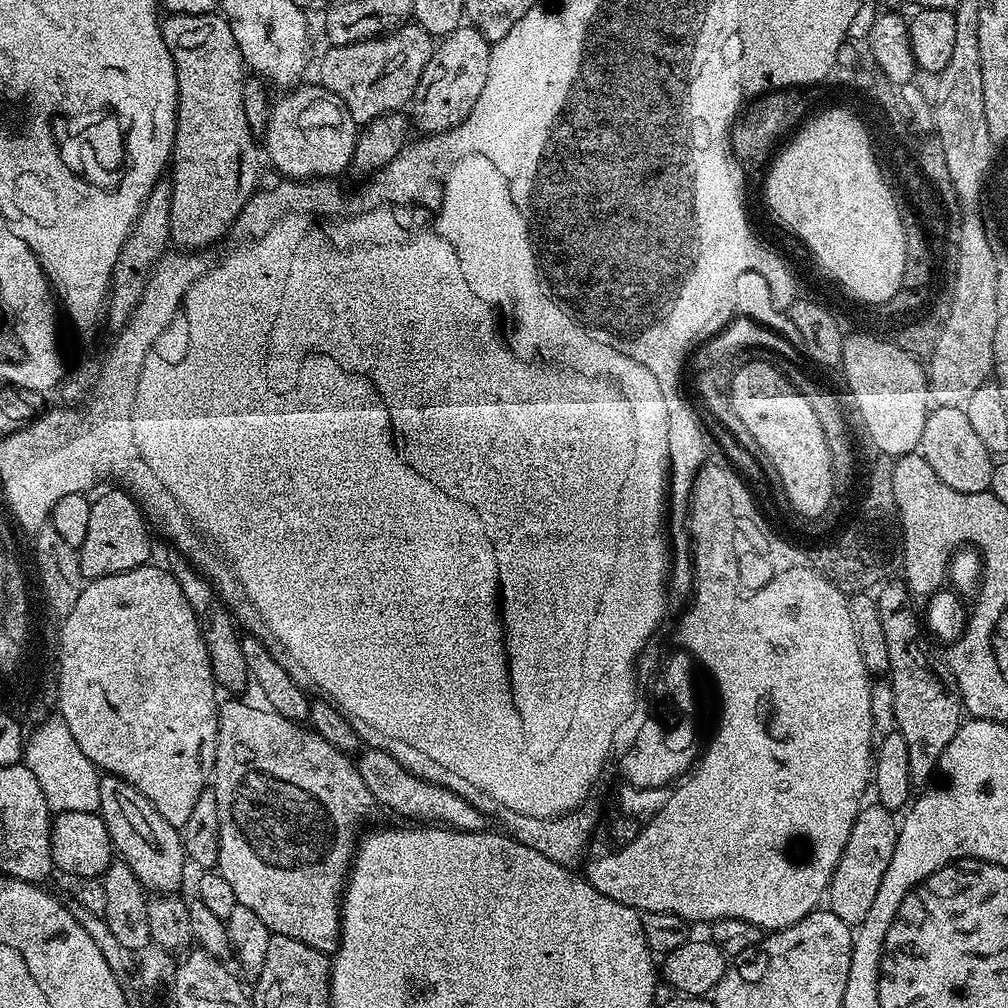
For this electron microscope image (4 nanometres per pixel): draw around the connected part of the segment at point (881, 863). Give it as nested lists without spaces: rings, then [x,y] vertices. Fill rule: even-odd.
[[[879,802],[871,803],[865,803],[860,809],[826,893],[827,911],[838,914],[838,918],[849,926],[866,922],[866,914],[870,914],[870,906],[874,906],[878,886],[882,886],[882,878],[886,878],[886,866],[890,866],[890,858],[894,858],[896,849],[897,817],[892,817],[895,815]]]

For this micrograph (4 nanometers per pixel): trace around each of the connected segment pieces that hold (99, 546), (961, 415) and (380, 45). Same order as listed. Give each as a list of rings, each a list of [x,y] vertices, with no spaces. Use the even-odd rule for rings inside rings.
[[[116,486],[113,492],[104,492],[95,497],[90,506],[89,529],[86,539],[78,549],[82,574],[88,580],[97,580],[110,574],[122,574],[126,570],[141,568],[152,556],[152,536],[148,533],[146,513],[132,493]]]
[[[933,407],[926,418],[926,426],[922,426],[922,438],[920,439],[918,451],[921,456],[926,458],[926,462],[930,462],[934,474],[938,474],[938,478],[942,478],[942,482],[946,482],[946,486],[950,486],[959,492],[989,491],[994,457],[992,453],[986,450],[986,445],[978,438],[974,426],[970,426],[970,418],[966,418],[963,407]]]
[[[409,22],[380,37],[327,47],[317,77],[324,88],[343,102],[356,124],[363,126],[372,119],[401,111],[411,101],[433,47],[434,38],[420,25]]]

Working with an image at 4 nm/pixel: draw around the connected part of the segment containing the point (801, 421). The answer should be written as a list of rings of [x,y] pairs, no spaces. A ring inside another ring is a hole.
[[[763,359],[748,360],[733,374],[730,395],[746,430],[754,434],[755,441],[762,446],[770,462],[774,462],[778,486],[784,491],[789,506],[800,516],[820,517],[824,504],[828,504],[828,448],[824,448],[822,426],[818,423],[818,414],[814,414],[814,406],[806,402],[803,394],[774,365],[765,364]]]

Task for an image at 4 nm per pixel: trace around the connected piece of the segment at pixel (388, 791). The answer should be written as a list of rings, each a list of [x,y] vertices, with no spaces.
[[[368,748],[365,756],[358,760],[358,767],[363,775],[368,795],[384,808],[389,808],[396,816],[405,816],[405,821],[415,822],[420,826],[439,826],[453,828],[459,832],[485,831],[485,813],[479,812],[470,802],[458,794],[446,790],[437,784],[431,784],[397,762],[396,757],[378,748]]]

